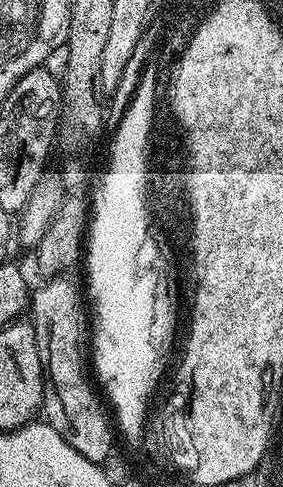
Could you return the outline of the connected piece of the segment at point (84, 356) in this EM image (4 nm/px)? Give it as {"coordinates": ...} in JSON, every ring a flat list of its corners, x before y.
{"coordinates":[[61,275,45,280,45,285,30,297,30,320,36,332,36,344,40,347,40,358,44,361,42,413,47,424,52,425,74,451,102,463,114,451,114,425,90,376,90,313,88,309,84,310,84,301,75,283,68,279]]}

